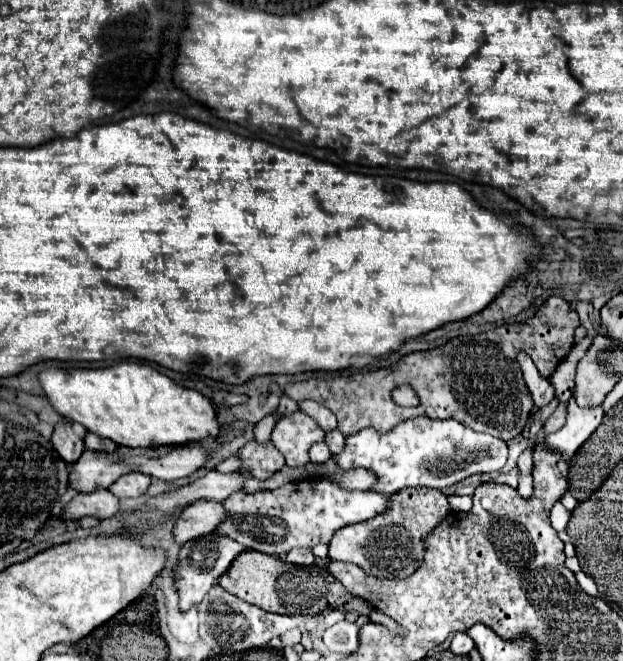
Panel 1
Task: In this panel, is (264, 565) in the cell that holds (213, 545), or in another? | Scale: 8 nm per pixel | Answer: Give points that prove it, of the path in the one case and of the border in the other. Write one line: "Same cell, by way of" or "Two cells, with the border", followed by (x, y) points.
Two cells, with the border (217, 583), (220, 576), (230, 569), (234, 558), (237, 558), (238, 554), (247, 549)

